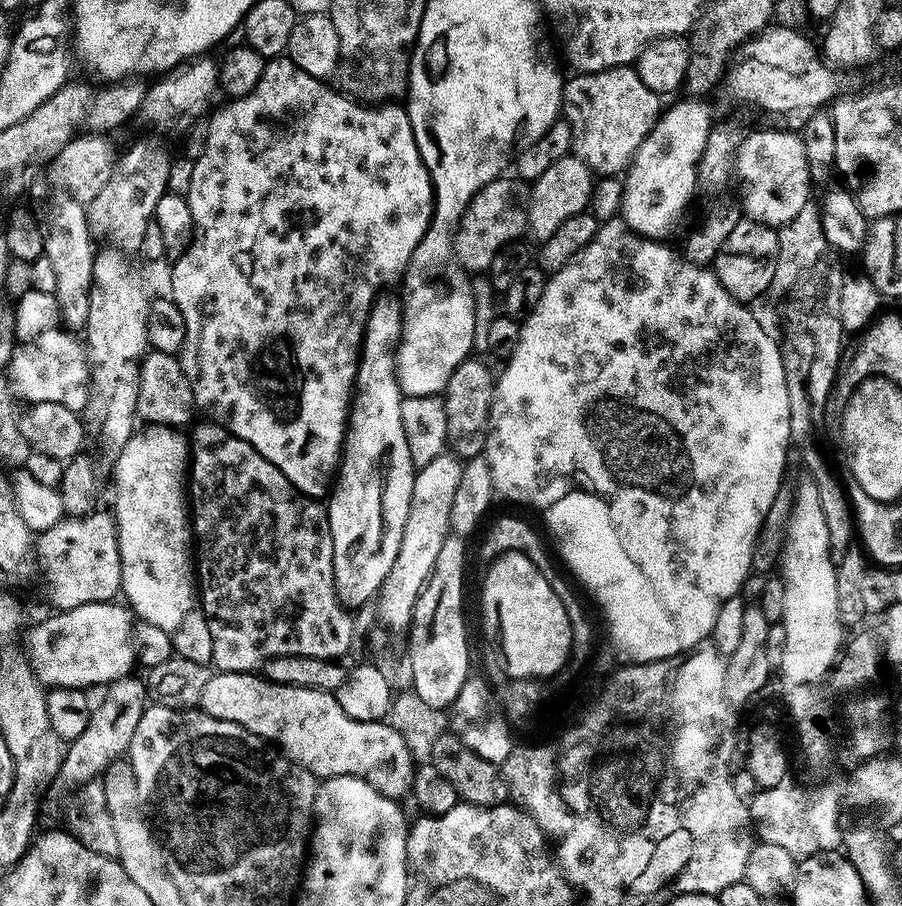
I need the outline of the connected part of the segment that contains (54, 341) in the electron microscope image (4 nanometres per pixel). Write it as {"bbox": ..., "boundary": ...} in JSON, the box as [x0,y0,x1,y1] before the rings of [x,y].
{"bbox":[10,326,90,413],"boundary":[[[57,326],[23,341],[12,355],[10,379],[19,395],[25,396],[28,404],[58,402],[70,410],[83,413],[88,404],[90,373],[88,371],[88,349],[79,335]]]}

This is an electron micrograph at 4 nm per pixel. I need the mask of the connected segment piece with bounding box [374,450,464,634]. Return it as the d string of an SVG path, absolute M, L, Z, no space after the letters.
M445 450L426 466L416 469L414 490L410 494L410 514L406 514L406 526L402 526L402 542L398 542L398 558L394 558L394 566L390 566L390 574L386 574L386 582L382 582L374 600L376 612L380 615L379 623L389 633L407 633L408 625L412 623L416 599L434 570L442 542L446 542L452 532L450 506L453 505L463 469L464 460L451 450Z

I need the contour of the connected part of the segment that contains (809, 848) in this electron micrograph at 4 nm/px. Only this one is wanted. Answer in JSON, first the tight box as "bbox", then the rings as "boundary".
{"bbox":[748,776,847,862],"boundary":[[[834,776],[814,788],[786,783],[778,787],[759,789],[748,802],[753,833],[766,842],[777,843],[789,851],[798,862],[823,851],[839,851],[844,833],[840,828],[842,798],[847,793],[847,779]]]}

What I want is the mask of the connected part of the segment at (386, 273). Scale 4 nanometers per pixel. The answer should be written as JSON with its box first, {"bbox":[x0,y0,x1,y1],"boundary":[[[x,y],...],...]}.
{"bbox":[170,55,436,498],"boundary":[[[287,55],[277,56],[265,63],[262,78],[258,82],[258,86],[254,86],[254,90],[250,90],[250,94],[229,99],[227,103],[217,107],[211,113],[208,120],[206,146],[200,157],[195,160],[193,178],[190,180],[190,190],[187,195],[190,218],[194,218],[192,241],[188,243],[188,248],[181,256],[175,257],[173,264],[176,265],[172,268],[172,292],[170,292],[170,299],[178,306],[178,310],[182,310],[182,318],[186,318],[186,342],[183,350],[178,354],[178,359],[180,365],[184,368],[184,373],[188,376],[188,381],[192,384],[192,393],[196,399],[197,409],[201,413],[203,411],[209,412],[212,415],[209,417],[215,423],[223,424],[238,438],[250,442],[250,446],[254,446],[254,450],[258,450],[258,454],[262,454],[262,458],[266,458],[271,464],[278,466],[278,470],[282,470],[282,474],[286,474],[286,478],[297,490],[313,498],[324,498],[329,495],[330,485],[338,471],[344,447],[344,429],[348,427],[348,410],[356,386],[356,371],[360,365],[360,347],[364,344],[364,331],[372,304],[381,292],[392,286],[395,280],[397,283],[403,277],[410,262],[410,254],[414,254],[418,242],[422,242],[422,234],[426,234],[426,230],[432,225],[432,207],[436,193],[432,188],[432,179],[428,173],[428,167],[422,162],[422,154],[418,154],[418,142],[414,142],[414,130],[410,126],[407,107],[400,102],[381,102],[371,105],[337,90],[333,85],[332,89],[330,84],[318,77],[312,77],[305,70],[299,69]]]}

